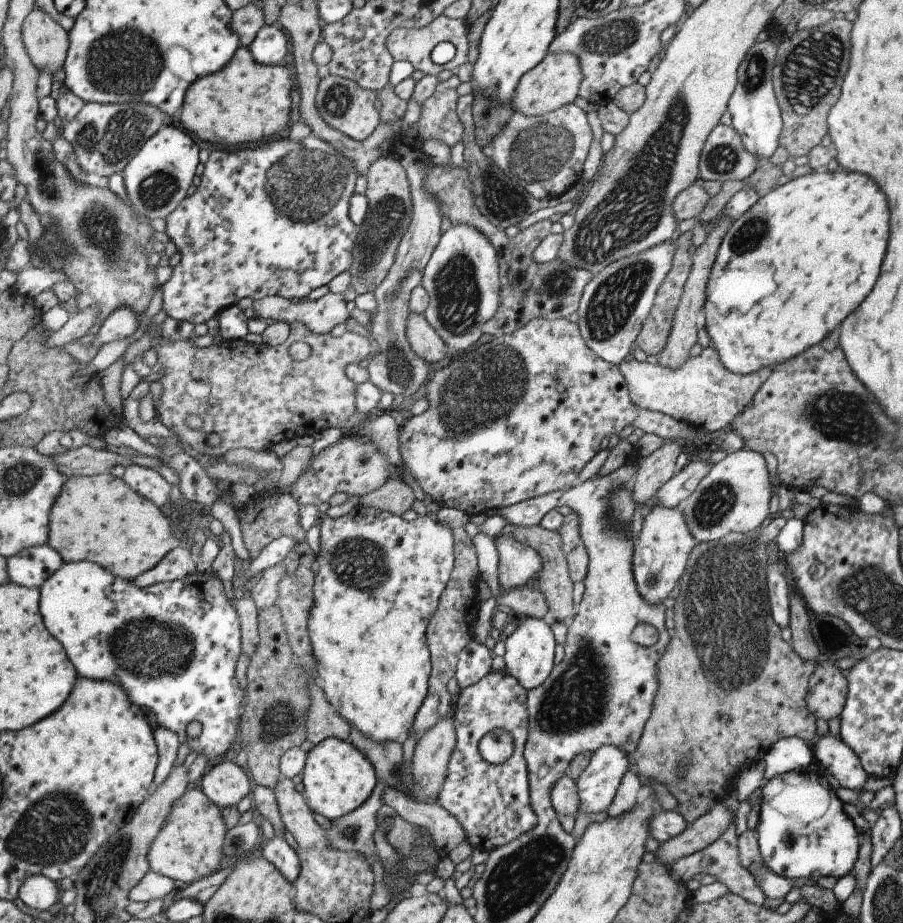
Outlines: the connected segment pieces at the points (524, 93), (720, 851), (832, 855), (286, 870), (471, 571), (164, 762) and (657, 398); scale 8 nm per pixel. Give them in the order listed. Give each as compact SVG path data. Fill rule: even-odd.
M547 52L531 70L519 77L516 88L513 89L511 95L511 107L526 117L536 117L560 106L573 103L575 98L579 96L578 86L581 77L579 63L572 54Z
M733 819L727 826L726 829L721 832L721 834L711 843L694 852L691 855L687 855L678 858L676 861L670 863L663 863L663 865L673 876L677 878L682 883L691 879L693 874L708 874L710 876L715 876L715 880L727 887L729 892L740 896L747 902L756 904L757 906L763 905L763 900L765 898L761 889L757 886L751 873L741 866L738 857L738 835L735 833L735 819Z
M812 767L806 769L805 772L787 771L762 782L758 821L756 823L756 827L754 828L762 864L771 870L771 872L774 872L780 877L785 877L787 880L791 881L794 881L796 878L809 878L809 876L811 878L815 878L816 876L818 878L820 876L834 876L838 879L841 875L847 874L852 870L853 863L857 858L857 850L859 850L861 840L855 826L853 825L853 821L851 821L851 818L847 815L847 813L845 813L845 811L843 811L843 807L841 807L841 805L842 802L837 799L835 790L829 787L829 783L825 777L823 777L821 773L815 772Z
M274 834L272 839L262 842L259 839L262 857L293 886L299 874L299 859L296 852L287 845L283 837Z
M439 505L433 518L438 523L447 527L452 532L453 543L453 564L446 582L445 588L439 595L438 603L428 622L426 628L426 643L430 656L430 675L428 678L429 695L435 695L438 698L437 712L440 717L447 714L450 706L453 706L446 684L453 678L458 661L458 654L467 646L467 643L473 638L473 624L479 605L477 592L477 578L480 576L476 565L475 549L471 548L470 537L465 533L463 526L469 522L471 516L462 510L451 508L445 505Z
M157 723L153 730L154 741L156 744L158 761L154 770L152 786L158 785L171 770L175 754L177 754L178 736L167 727Z
M710 346L702 348L697 356L689 357L674 371L631 357L625 358L617 368L635 408L663 413L707 432L723 428L727 431L730 422L751 402L772 371L771 367L763 367L747 374L731 372L720 363L717 351Z

